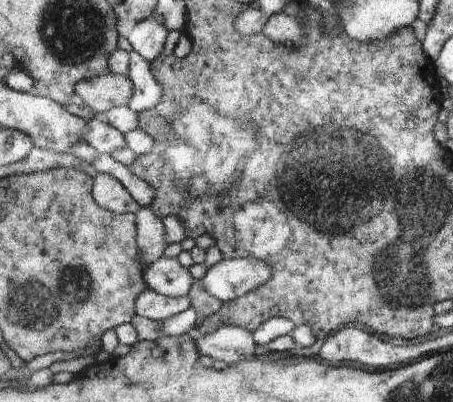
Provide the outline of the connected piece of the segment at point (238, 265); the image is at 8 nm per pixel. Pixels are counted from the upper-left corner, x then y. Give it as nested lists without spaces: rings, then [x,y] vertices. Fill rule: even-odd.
[[[253,256],[222,259],[208,269],[203,283],[210,294],[228,302],[268,284],[273,277],[272,271],[268,263]]]

